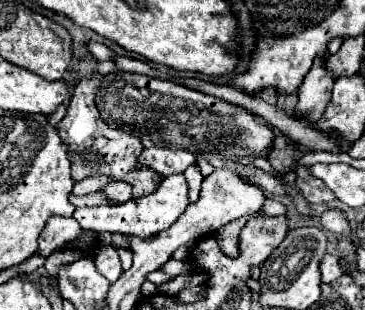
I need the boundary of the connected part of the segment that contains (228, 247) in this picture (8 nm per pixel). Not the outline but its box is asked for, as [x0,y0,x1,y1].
[210,216,251,258]

